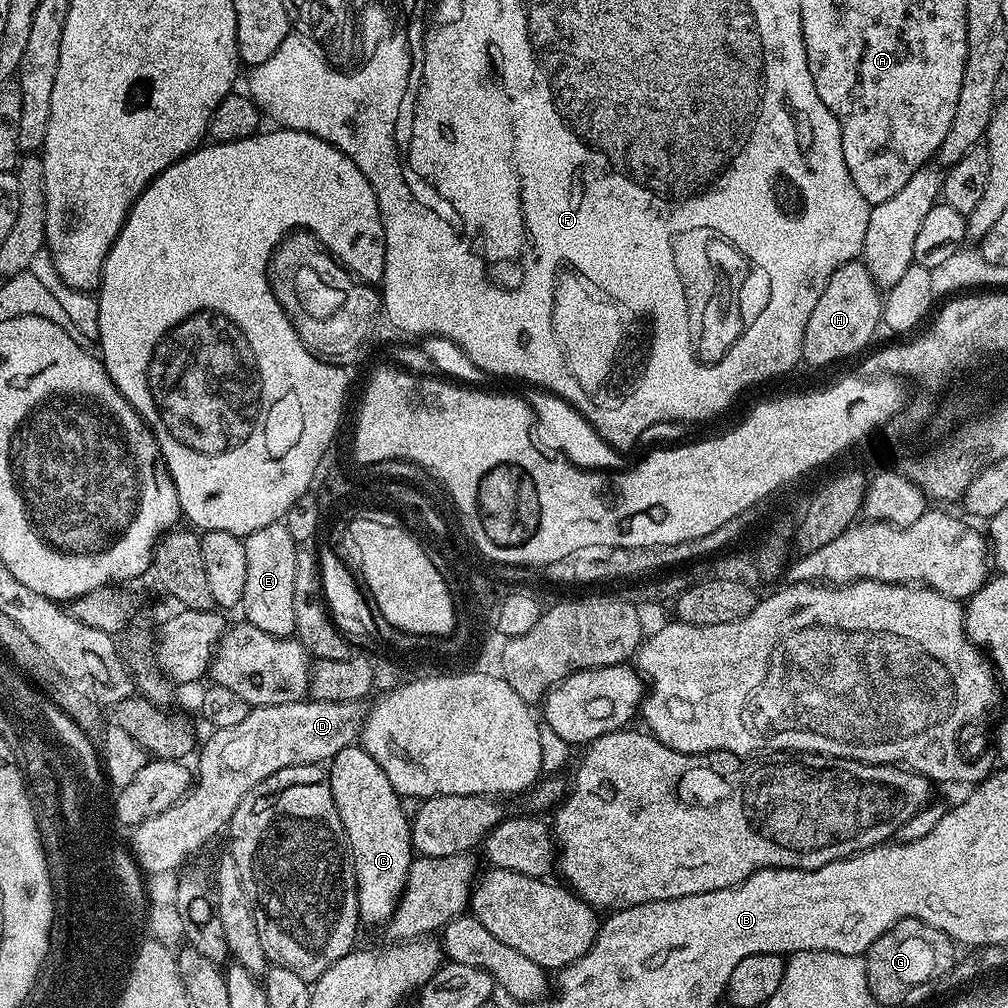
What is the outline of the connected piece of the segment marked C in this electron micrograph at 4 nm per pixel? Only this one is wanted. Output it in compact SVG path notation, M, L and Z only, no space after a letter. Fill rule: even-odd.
M359 746L344 748L327 765L330 790L334 794L334 802L338 806L338 814L342 818L343 833L352 858L352 869L356 875L356 897L358 898L358 910L360 919L365 925L387 925L396 911L396 904L404 892L408 881L408 871L414 859L412 847L412 826L410 816L403 812L400 805L401 795L390 786L390 778L378 766L370 754Z

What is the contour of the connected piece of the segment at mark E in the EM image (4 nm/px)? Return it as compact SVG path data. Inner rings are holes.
M283 522L262 526L262 530L254 530L243 537L246 546L246 590L242 612L245 612L247 623L258 626L258 630L266 630L271 636L291 637L296 631L294 626L294 570L298 546L294 538L290 538L290 530L286 530Z

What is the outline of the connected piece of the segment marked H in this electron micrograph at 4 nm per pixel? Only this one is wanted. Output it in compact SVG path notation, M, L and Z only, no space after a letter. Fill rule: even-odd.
M859 259L846 262L834 270L830 282L826 282L826 290L822 290L822 298L818 298L818 303L810 313L810 322L806 322L806 334L802 338L803 363L820 368L823 364L832 364L835 360L844 360L847 356L858 355L871 342L876 327L879 329L881 324L882 292L876 286L876 279Z

